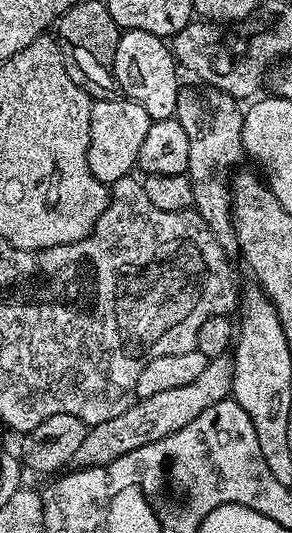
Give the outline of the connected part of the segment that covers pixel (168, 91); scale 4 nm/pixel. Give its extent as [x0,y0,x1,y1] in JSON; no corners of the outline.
[114,29,180,121]

